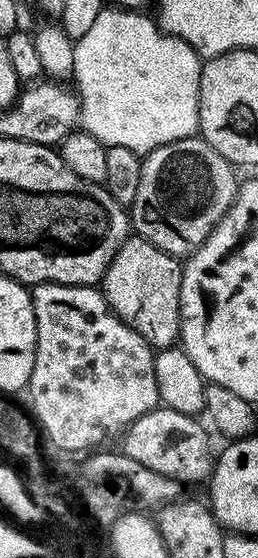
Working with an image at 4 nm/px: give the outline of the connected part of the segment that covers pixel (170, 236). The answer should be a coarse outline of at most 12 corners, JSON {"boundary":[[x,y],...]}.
{"boundary":[[180,138],[143,155],[131,229],[191,256],[232,207],[233,163]]}

